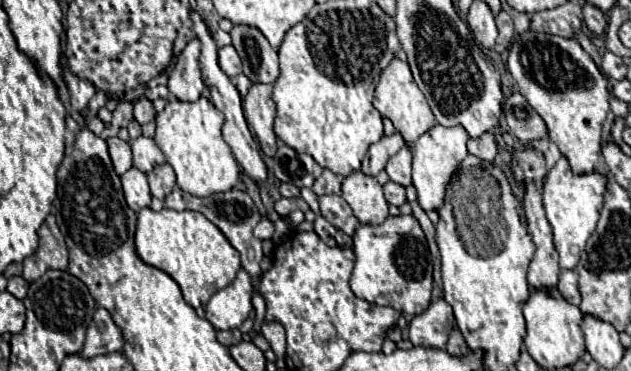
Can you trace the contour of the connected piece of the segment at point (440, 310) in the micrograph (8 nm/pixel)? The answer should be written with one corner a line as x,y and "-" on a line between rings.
438,299
428,307
426,313
416,315
410,321
410,341
412,345
444,349
444,343
448,341
448,331
452,331
454,325
456,321
452,307
444,299

